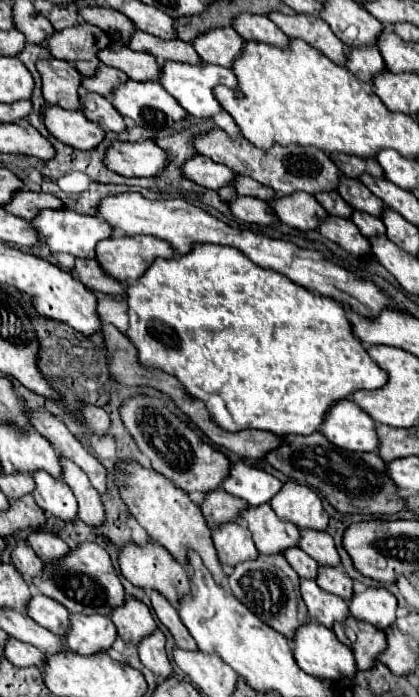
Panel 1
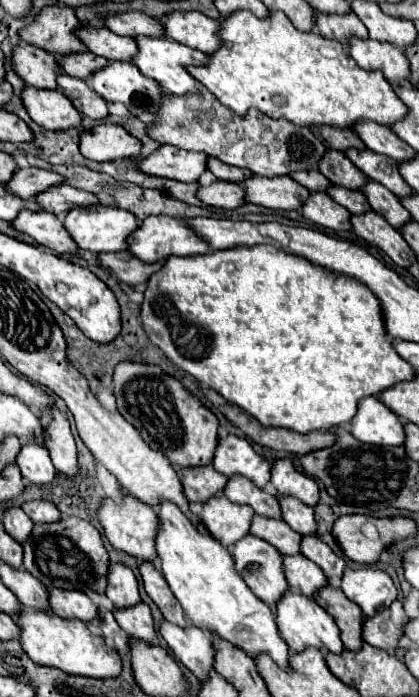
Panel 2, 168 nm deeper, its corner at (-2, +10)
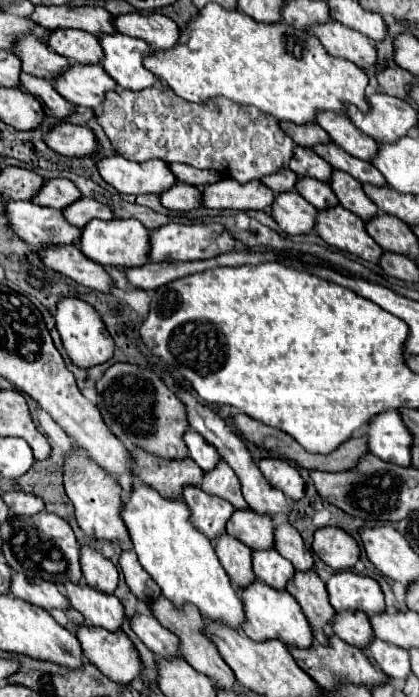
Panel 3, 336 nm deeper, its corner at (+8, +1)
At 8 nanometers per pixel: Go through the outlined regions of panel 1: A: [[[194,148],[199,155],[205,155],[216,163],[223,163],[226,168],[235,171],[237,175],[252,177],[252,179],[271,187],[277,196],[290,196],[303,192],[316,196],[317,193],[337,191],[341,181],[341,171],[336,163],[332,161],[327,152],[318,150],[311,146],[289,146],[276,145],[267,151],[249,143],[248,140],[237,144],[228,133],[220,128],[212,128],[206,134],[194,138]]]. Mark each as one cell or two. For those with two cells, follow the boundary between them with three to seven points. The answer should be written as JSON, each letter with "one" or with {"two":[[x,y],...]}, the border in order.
{"A":"one"}

